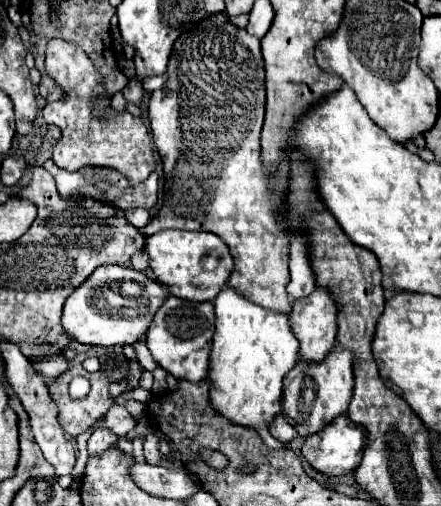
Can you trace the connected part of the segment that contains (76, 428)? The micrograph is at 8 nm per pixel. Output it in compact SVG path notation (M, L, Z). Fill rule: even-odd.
M76 363L70 371L58 375L50 383L50 393L56 405L60 407L60 425L70 437L78 437L82 431L92 427L98 419L102 419L112 407L114 399L108 391L110 379L104 373L88 373L80 363ZM74 375L82 375L90 381L90 393L84 399L70 399L68 383Z

